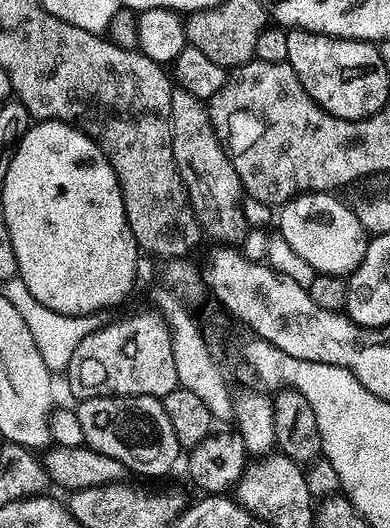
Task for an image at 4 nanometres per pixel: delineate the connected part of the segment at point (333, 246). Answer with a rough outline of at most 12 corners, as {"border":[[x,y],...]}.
{"border":[[302,192],[277,226],[310,270],[345,277],[369,233],[330,192]]}

